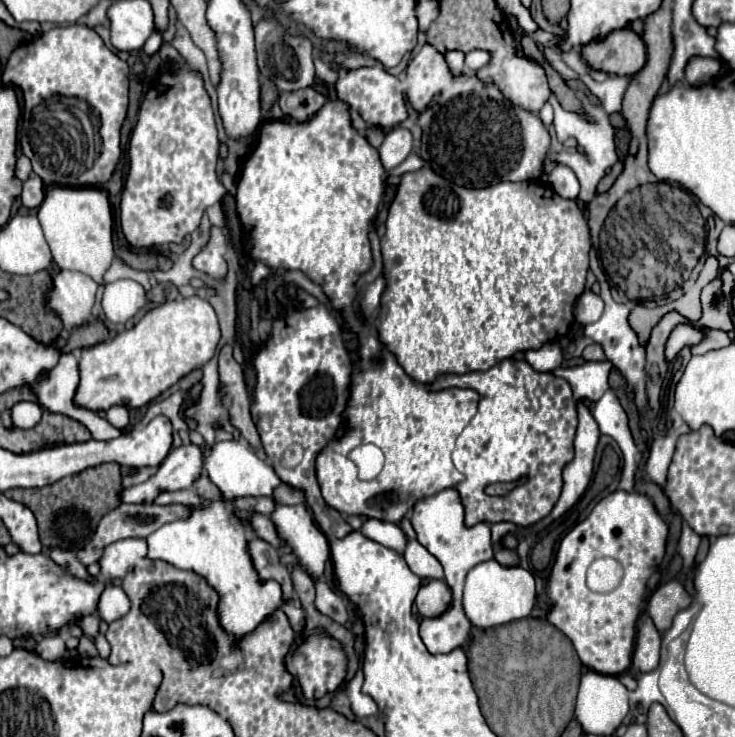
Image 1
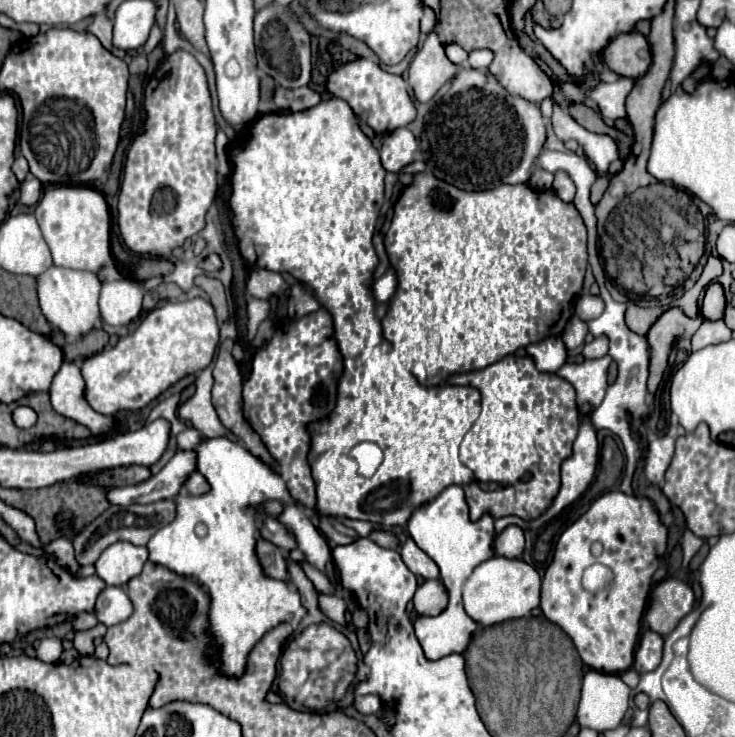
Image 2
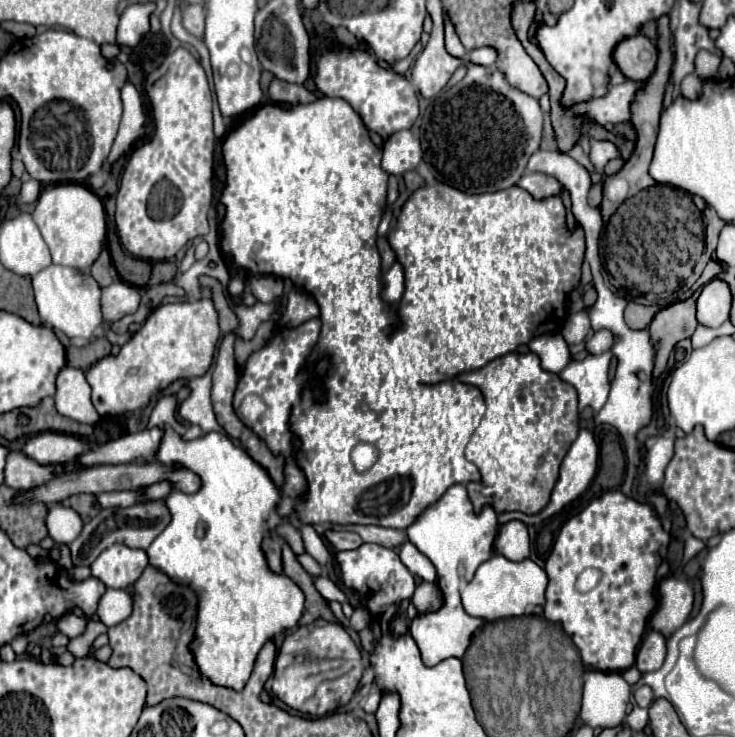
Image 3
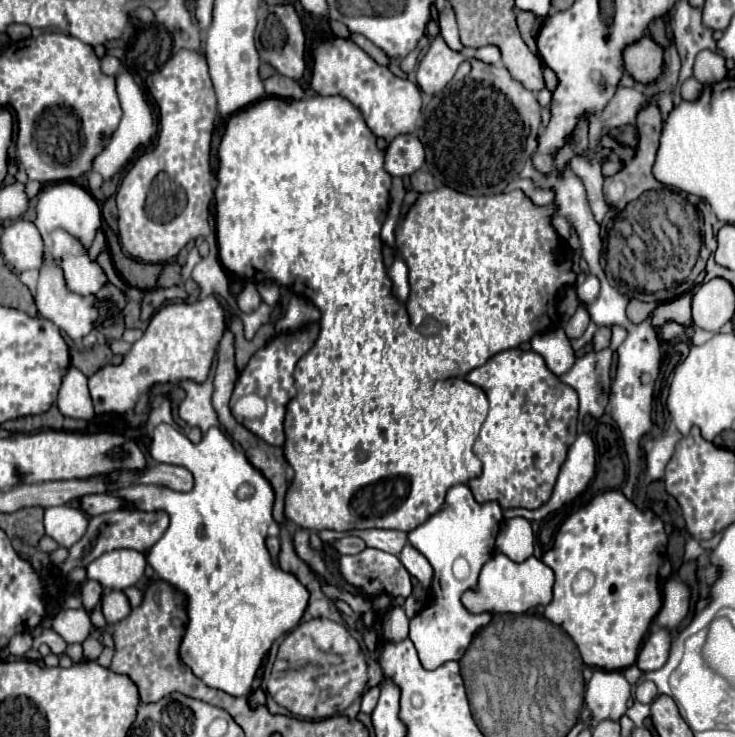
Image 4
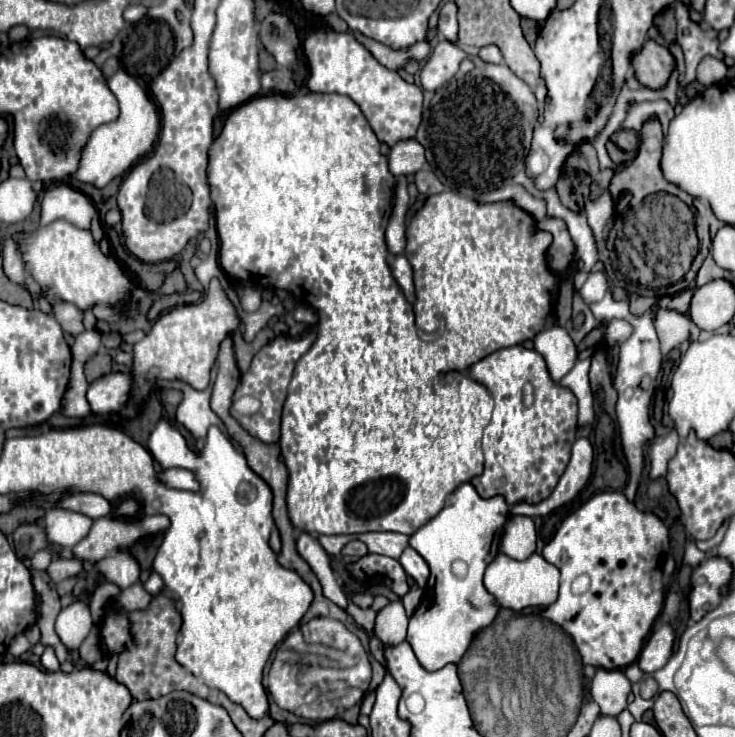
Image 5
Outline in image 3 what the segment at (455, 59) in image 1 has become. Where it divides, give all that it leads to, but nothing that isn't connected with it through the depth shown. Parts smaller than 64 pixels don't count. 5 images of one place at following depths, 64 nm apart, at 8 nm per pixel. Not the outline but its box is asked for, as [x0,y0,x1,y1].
[444,14,466,58]

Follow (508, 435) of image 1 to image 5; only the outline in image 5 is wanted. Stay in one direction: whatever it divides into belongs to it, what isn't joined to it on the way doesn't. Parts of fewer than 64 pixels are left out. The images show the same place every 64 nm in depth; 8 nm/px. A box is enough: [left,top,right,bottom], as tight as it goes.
[470,344,576,504]

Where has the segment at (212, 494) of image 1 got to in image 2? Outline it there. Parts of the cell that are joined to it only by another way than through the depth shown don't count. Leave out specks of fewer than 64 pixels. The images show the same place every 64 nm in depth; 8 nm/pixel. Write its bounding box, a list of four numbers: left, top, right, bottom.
[184,472,208,496]

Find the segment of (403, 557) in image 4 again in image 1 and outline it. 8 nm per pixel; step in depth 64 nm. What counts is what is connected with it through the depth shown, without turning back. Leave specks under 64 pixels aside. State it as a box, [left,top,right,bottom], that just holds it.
[404,540,444,578]

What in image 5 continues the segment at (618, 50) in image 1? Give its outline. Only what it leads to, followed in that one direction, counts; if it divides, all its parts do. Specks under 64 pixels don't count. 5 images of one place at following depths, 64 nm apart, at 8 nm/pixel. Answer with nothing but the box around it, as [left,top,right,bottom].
[632,40,676,90]

